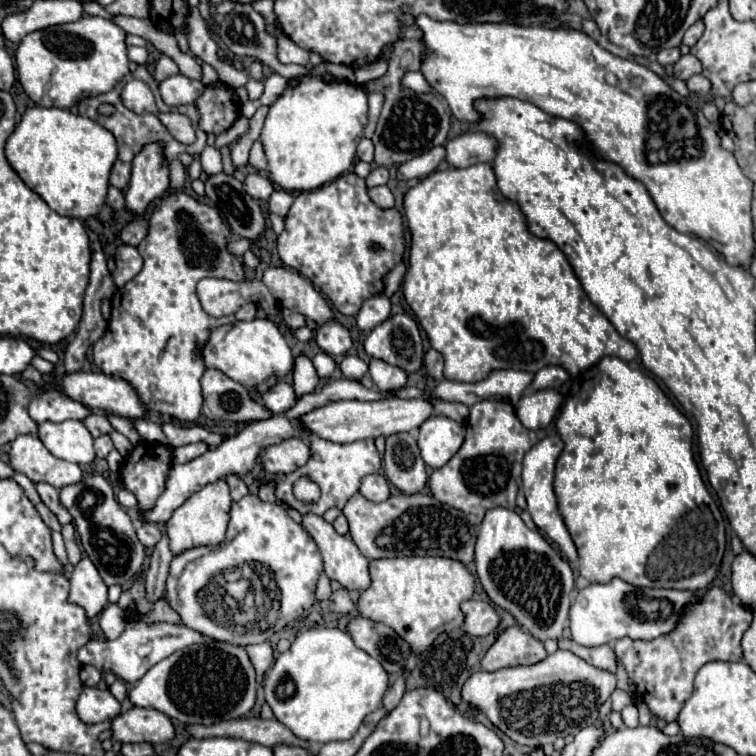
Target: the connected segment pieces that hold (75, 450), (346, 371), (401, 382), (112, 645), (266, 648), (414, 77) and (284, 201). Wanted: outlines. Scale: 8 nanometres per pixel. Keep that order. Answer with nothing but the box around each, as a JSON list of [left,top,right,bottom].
[[38,422,96,464],[340,356,368,380],[370,360,408,392],[78,620,212,682],[246,642,274,680],[402,72,430,92],[268,190,294,218]]

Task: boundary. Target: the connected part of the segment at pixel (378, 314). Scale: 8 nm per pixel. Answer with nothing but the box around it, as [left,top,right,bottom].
[356,294,390,330]

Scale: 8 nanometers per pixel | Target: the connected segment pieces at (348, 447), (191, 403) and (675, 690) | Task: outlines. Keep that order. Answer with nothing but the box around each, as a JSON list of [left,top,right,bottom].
[[268,426,382,516],[94,190,256,422],[614,586,752,722]]

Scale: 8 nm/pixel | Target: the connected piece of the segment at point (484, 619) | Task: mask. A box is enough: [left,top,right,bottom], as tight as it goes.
[462,600,500,636]

